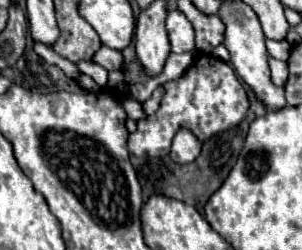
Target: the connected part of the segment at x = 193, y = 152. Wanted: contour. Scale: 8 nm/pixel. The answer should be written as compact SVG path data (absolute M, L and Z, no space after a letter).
M182 127L180 131L176 131L172 139L170 157L176 163L192 163L200 155L200 149L202 149L202 143L196 139L196 135L192 135L192 131Z

